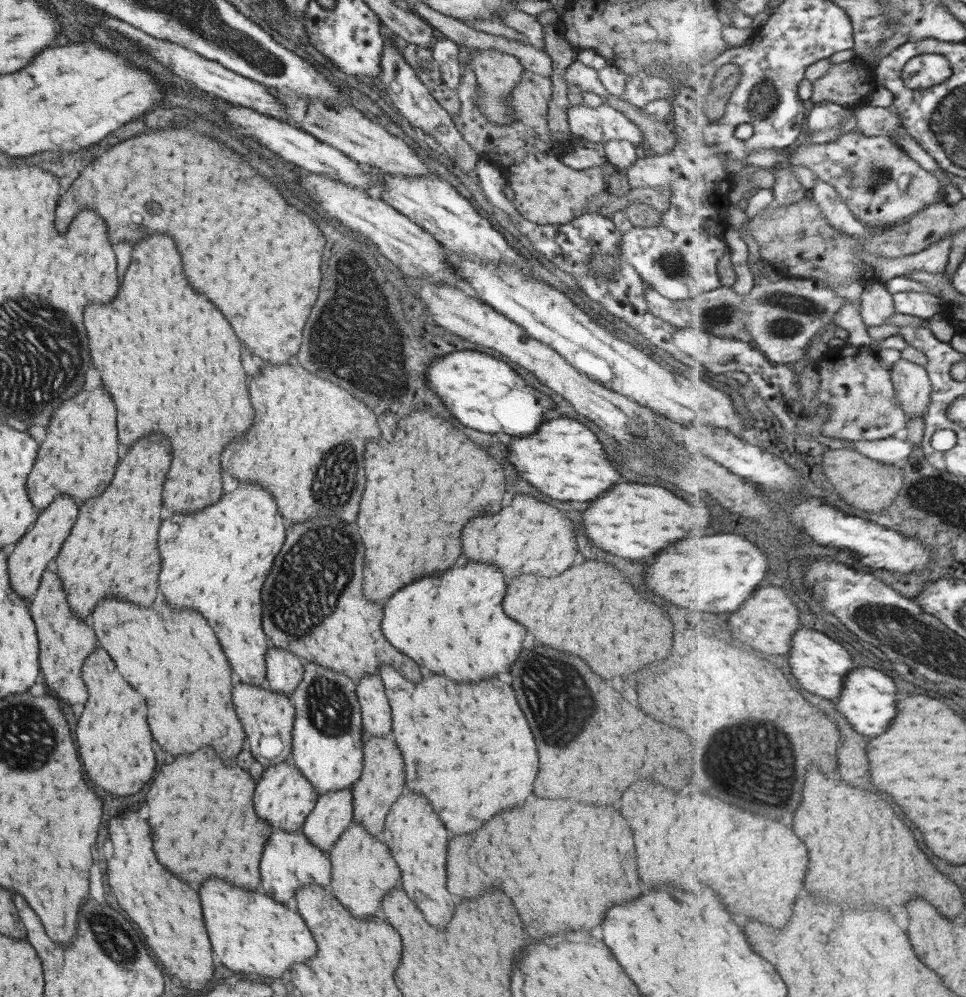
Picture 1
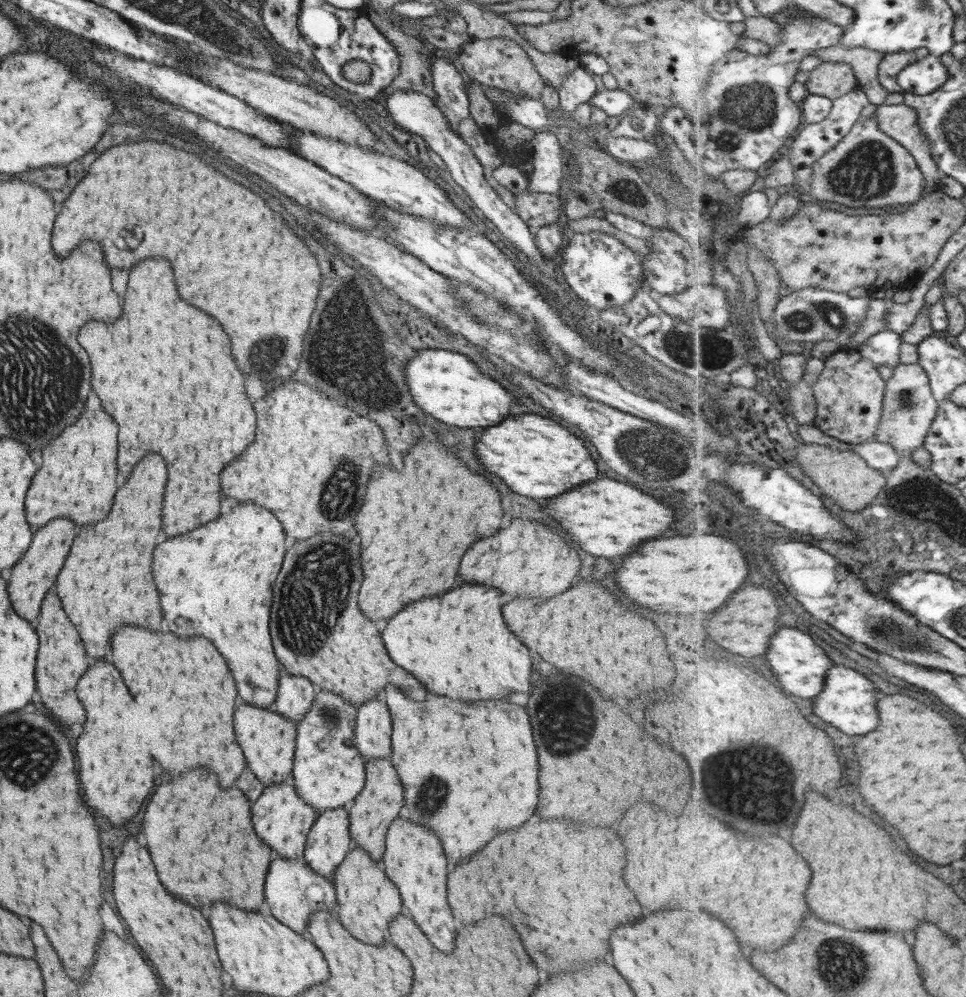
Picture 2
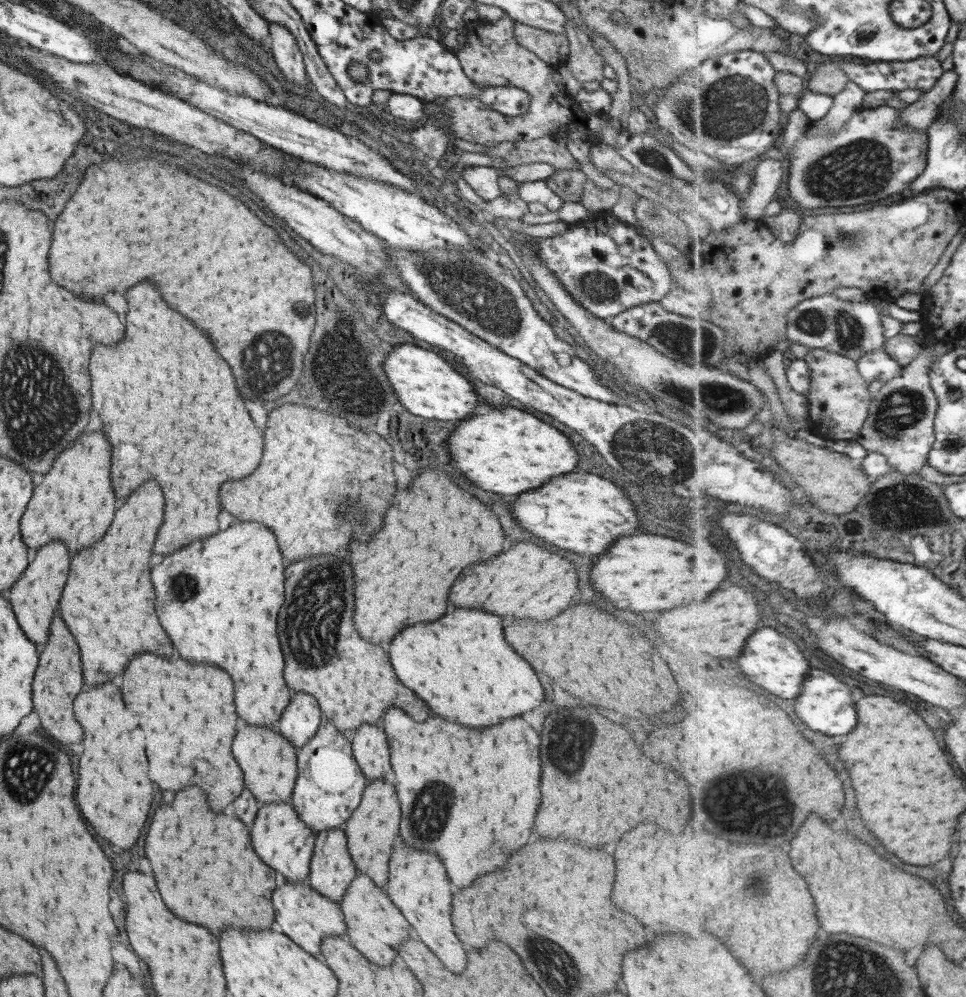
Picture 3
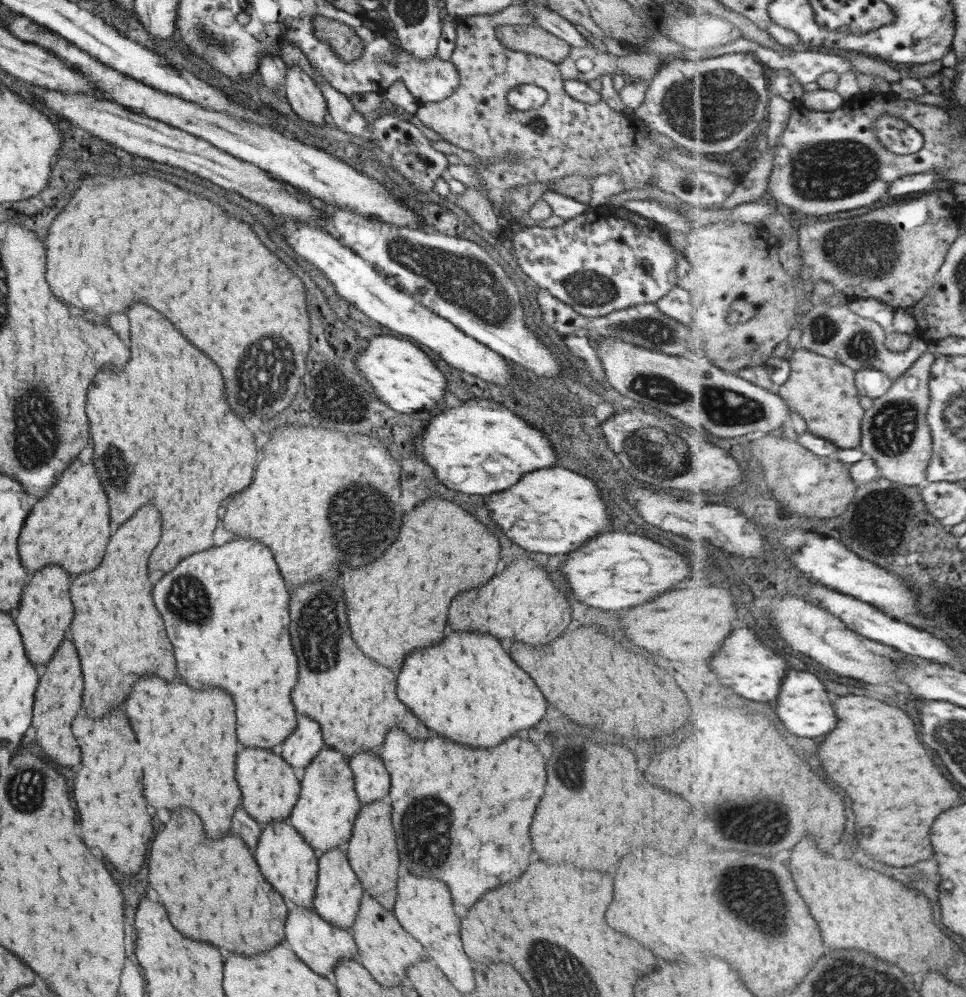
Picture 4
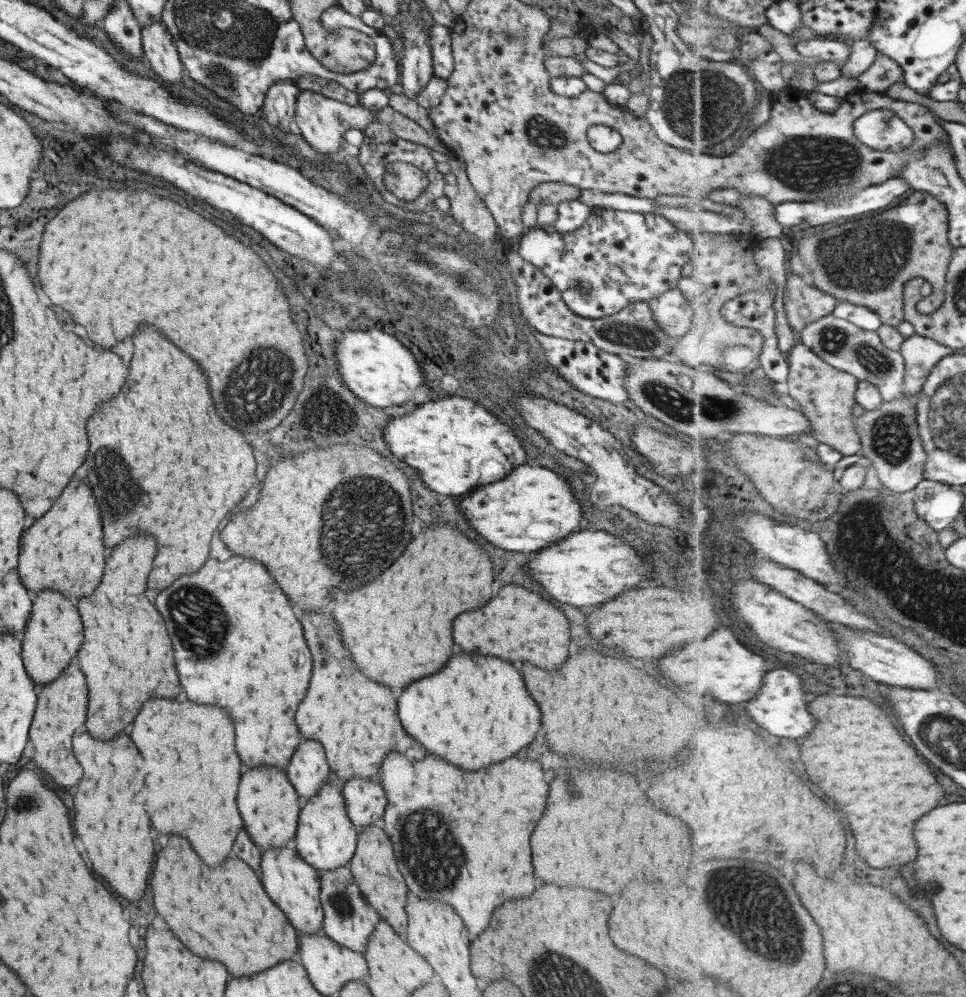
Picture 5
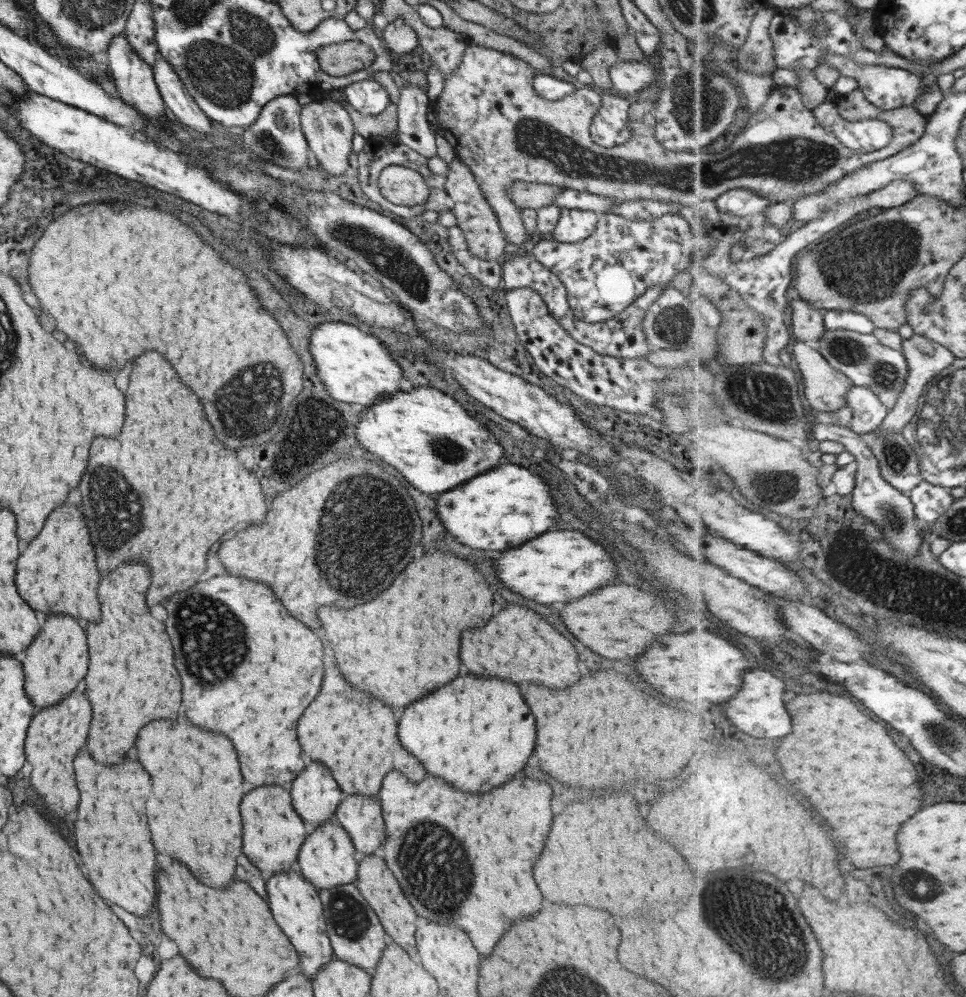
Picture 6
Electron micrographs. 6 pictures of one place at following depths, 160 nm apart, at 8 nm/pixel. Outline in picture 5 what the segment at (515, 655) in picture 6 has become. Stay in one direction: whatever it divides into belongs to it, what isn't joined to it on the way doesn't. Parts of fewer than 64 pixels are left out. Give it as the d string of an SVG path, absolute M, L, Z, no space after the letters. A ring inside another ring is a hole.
M503 586L483 608L463 612L453 620L453 642L463 652L479 652L509 662L529 662L537 668L553 670L559 668L569 654L569 628L565 616L535 592L521 586Z

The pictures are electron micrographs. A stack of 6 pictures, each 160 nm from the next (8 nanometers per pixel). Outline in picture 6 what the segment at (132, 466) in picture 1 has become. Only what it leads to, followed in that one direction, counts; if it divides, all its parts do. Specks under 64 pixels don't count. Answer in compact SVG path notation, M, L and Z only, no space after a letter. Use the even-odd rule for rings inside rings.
M123 564L103 576L97 588L101 620L85 628L89 648L85 696L91 704L91 728L85 752L101 764L119 764L123 754L133 746L139 728L149 720L177 718L181 702L179 676L173 668L171 642L163 624L147 612L143 594L147 586L149 568L143 564Z

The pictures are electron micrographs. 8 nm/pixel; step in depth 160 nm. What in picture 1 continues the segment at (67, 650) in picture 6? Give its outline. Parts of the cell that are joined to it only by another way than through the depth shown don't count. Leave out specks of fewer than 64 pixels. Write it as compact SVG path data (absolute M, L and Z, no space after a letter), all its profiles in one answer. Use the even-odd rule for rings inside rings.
M65 494L57 496L45 510L39 512L39 518L33 524L33 528L15 544L13 552L7 558L7 572L9 572L9 584L11 584L13 592L17 592L21 598L35 594L43 570L57 556L61 544L65 542L65 538L69 534L69 528L75 524L75 516L77 516L75 502Z

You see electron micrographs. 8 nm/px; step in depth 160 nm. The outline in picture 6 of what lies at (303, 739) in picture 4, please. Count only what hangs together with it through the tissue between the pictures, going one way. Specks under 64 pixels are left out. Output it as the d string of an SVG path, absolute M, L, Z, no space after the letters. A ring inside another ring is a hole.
M319 762L303 768L287 790L290 790L293 810L303 821L307 833L332 819L336 806L345 796L333 782L329 770Z

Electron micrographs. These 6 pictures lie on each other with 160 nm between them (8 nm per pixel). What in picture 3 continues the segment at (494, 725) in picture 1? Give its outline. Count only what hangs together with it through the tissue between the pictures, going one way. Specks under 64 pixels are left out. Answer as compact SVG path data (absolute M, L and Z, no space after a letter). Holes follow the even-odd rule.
M387 708L381 716L380 725L388 744L390 778L401 808L401 840L413 848L425 848L433 852L433 856L437 856L445 866L449 882L457 888L469 886L481 874L503 868L509 854L527 842L529 828L539 806L541 762L539 736L533 732L533 728L529 728L523 718L509 718L483 730L467 730L435 716L417 724L399 712L399 708Z

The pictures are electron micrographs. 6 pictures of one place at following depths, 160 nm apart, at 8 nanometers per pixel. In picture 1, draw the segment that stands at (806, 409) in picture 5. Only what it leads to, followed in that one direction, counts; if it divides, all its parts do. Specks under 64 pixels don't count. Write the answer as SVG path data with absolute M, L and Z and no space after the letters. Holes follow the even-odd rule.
M845 346L828 351L818 361L821 384L818 399L830 406L832 413L822 424L822 434L850 441L881 440L892 437L907 426L908 417L900 404L891 369L881 365L868 346Z

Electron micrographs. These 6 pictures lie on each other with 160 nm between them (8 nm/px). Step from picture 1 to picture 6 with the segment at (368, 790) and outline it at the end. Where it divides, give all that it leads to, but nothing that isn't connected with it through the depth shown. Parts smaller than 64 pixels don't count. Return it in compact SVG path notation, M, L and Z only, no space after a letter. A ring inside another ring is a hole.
M372 854L358 856L356 880L354 885L365 899L369 908L377 915L378 921L383 927L384 933L399 948L402 948L410 957L416 956L416 944L414 930L416 929L415 912L411 908L405 895L401 896L401 889L392 872L385 866L384 860Z

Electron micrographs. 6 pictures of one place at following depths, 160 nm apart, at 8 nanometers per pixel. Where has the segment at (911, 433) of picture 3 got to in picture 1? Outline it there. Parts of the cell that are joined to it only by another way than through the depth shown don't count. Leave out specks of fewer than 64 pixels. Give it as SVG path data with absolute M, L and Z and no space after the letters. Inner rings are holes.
M900 358L891 366L900 404L908 418L924 415L932 403L932 379L924 365Z

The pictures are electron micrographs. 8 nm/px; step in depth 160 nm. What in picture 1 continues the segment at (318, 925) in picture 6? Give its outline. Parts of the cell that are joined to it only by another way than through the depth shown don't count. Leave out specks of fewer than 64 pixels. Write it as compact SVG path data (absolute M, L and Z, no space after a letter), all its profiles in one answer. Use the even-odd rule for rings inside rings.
M283 761L279 764L269 765L269 768L263 772L255 786L253 794L253 808L261 820L265 820L271 828L280 828L287 832L300 830L304 823L305 817L312 811L318 795L305 780L304 776L293 766Z

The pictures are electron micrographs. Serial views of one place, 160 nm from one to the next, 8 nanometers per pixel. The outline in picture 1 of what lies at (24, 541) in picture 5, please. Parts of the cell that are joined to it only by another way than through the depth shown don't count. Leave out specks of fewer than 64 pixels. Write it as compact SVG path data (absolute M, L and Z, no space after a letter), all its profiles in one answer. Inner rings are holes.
M103 388L77 392L65 400L51 416L47 434L37 450L35 464L27 478L27 496L35 508L47 508L53 496L65 492L77 502L99 496L115 472L117 436L115 436L115 406Z

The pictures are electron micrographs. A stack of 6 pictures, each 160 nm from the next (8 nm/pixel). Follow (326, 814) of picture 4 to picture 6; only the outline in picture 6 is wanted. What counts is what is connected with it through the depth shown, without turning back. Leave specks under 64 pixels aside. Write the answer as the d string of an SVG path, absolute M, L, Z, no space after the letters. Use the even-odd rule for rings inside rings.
M332 818L306 833L306 837L299 847L296 861L304 879L317 890L333 888L338 884L354 883L359 858L347 833Z

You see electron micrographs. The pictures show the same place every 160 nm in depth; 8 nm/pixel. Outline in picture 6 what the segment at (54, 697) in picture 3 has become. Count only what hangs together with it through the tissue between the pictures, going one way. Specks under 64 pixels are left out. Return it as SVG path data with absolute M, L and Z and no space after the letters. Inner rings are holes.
M75 690L67 698L63 698L57 706L45 708L39 714L35 714L29 722L25 738L25 760L31 764L28 782L39 796L45 812L49 812L55 818L65 816L77 804L77 788L73 780L71 760L85 744L89 718L91 718L89 702L81 692Z

